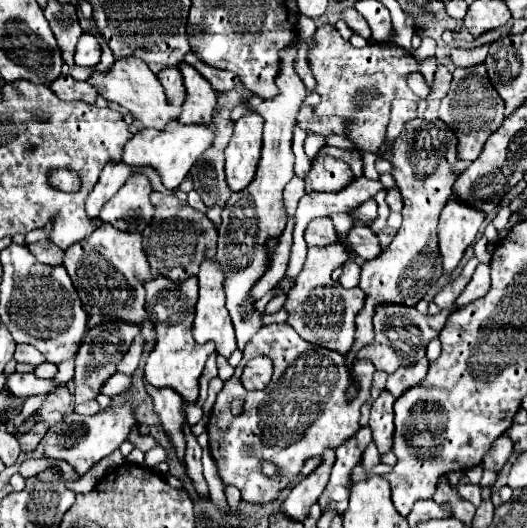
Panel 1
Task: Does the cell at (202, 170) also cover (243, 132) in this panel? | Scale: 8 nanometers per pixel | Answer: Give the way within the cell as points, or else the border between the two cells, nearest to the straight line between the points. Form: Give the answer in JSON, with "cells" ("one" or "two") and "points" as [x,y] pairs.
{"cells":"two","points":[[233,123],[233,134],[230,143],[226,146],[226,149],[224,150],[225,177],[228,181],[229,189],[232,189],[233,191]]}

